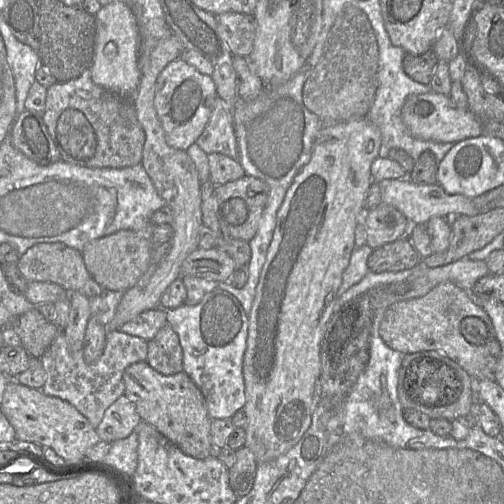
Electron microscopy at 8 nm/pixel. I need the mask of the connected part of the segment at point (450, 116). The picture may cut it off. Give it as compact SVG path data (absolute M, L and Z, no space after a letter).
M433 91L410 95L402 108L402 120L410 134L422 140L457 143L482 135L482 127L469 109L460 109L452 102L450 96Z

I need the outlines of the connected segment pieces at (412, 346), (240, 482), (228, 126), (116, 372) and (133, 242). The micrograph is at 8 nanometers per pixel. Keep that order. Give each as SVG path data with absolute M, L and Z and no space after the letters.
M443 282L435 286L430 292L420 298L413 298L410 300L399 301L393 304L385 313L379 328L379 334L385 344L393 350L396 350L404 355L412 354L422 351L437 351L440 354L448 357L449 359L456 362L466 373L471 376L473 379L485 378L485 365L486 365L486 356L489 352L491 343L496 340L495 330L492 324L492 321L488 314L479 307L470 293L471 291L465 291L460 289L457 285L452 282Z
M246 446L236 450L236 462L229 469L229 485L238 498L248 494L253 487L257 461Z
M218 96L213 102L210 119L196 144L208 155L221 153L239 159L232 109Z
M116 330L106 333L106 344L100 358L94 363L87 363L83 349L70 350L61 331L39 358L46 373L45 382L40 390L45 395L69 402L96 429L106 409L125 392L123 381L125 369L133 363L146 361L147 352L148 346L145 340Z
M119 230L108 236L90 241L81 251L85 267L104 290L127 291L146 272L151 260L152 240L132 230Z

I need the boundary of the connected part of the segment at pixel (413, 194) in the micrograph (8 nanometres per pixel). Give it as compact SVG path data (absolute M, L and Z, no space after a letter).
M384 179L378 183L382 195L382 203L399 210L413 224L425 225L432 217L452 218L459 215L475 216L482 213L472 198L461 194L449 194L438 183L416 184L409 179Z

